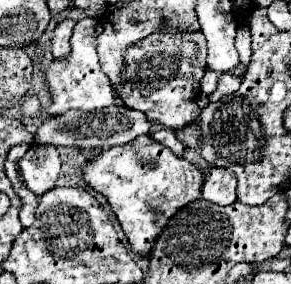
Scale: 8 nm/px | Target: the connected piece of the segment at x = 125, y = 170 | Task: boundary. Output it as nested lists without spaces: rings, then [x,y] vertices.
[[[138,136],[130,144],[104,150],[84,166],[84,178],[88,186],[108,198],[132,250],[140,254],[150,252],[156,236],[176,210],[200,198],[204,184],[204,172],[196,164],[178,158],[150,136]]]

